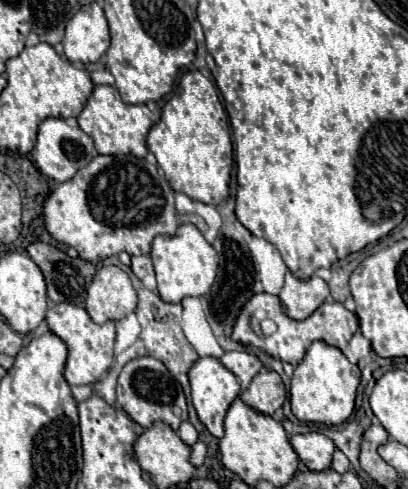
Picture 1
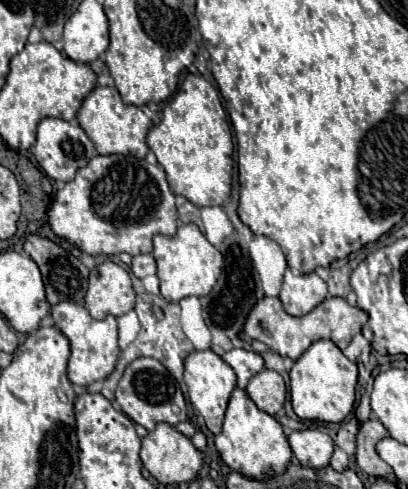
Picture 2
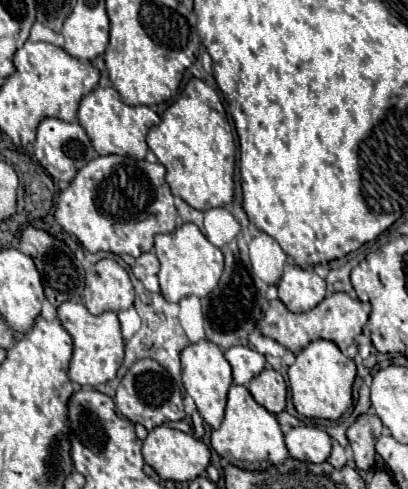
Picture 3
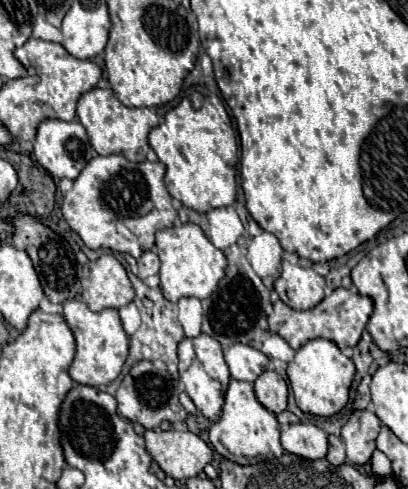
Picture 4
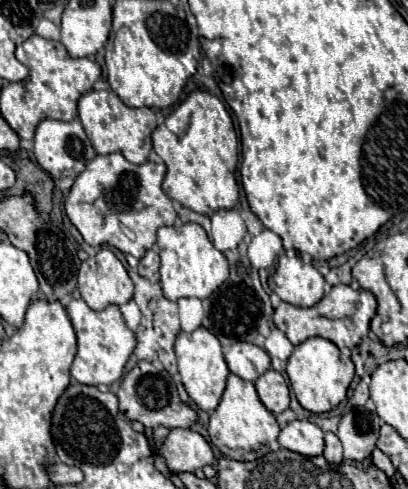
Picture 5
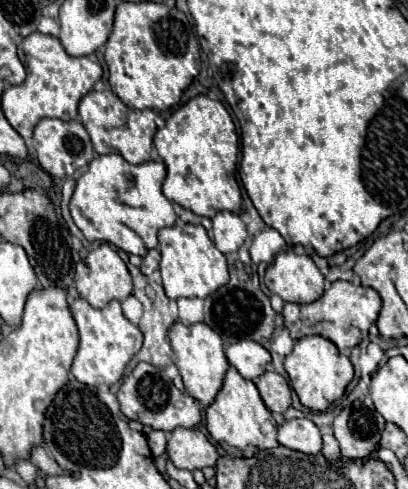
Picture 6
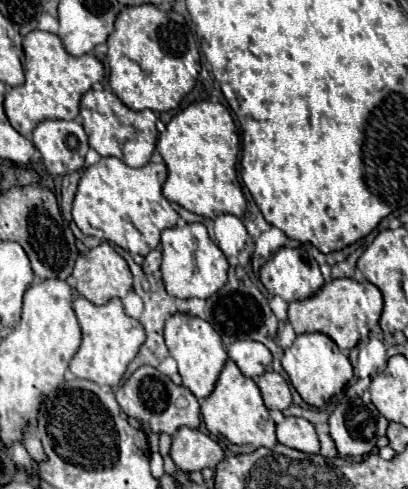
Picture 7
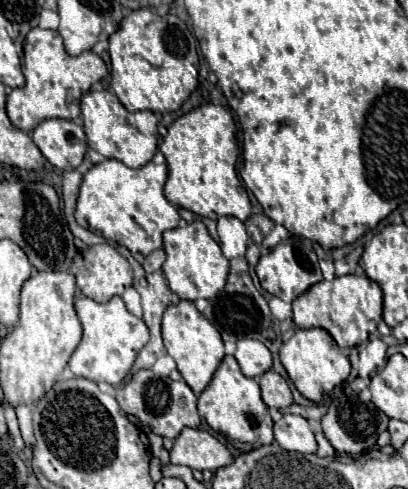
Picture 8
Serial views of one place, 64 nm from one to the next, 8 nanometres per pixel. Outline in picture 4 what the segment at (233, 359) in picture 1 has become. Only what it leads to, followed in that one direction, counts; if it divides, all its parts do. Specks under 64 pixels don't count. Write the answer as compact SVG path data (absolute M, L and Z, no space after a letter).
M234 344L224 352L224 358L232 378L246 382L254 382L268 366L268 356L246 344Z

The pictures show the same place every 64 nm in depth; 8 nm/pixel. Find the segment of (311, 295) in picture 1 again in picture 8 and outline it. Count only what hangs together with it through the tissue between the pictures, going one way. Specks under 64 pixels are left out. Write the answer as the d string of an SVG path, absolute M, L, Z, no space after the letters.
M286 242L276 244L270 252L258 258L256 274L260 286L272 296L282 298L284 302L292 302L312 284L322 280L318 258L310 256L310 270L308 270L300 266L298 258L294 258L294 246Z

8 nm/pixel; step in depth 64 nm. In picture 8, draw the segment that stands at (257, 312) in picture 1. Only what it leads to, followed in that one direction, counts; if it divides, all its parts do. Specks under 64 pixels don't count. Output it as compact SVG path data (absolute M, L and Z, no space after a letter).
M344 274L344 276L336 276L334 280L320 280L318 284L310 286L304 294L300 294L294 302L294 322L300 328L324 328L332 334L332 338L336 340L336 344L340 348L352 348L358 346L368 340L369 334L373 332L380 320L382 320L382 292L380 286L370 280L368 276L356 276L356 274Z

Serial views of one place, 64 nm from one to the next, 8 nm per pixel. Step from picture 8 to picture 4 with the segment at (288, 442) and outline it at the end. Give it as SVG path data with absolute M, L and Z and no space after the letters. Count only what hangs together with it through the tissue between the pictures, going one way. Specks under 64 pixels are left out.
M290 424L282 436L280 444L286 452L302 456L306 460L324 458L328 452L328 434L314 424Z

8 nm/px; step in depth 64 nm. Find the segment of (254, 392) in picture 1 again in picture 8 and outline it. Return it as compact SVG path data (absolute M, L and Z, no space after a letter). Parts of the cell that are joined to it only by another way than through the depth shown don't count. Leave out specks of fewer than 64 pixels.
M268 370L266 374L262 374L258 382L262 388L262 400L268 408L280 410L280 408L286 408L294 402L288 382L280 374L276 374L274 370Z

